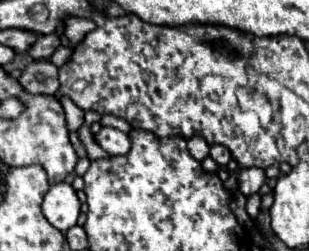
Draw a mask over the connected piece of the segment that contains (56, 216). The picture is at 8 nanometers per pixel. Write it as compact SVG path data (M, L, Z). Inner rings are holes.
M66 182L50 186L42 202L42 214L54 228L58 228L64 234L68 228L76 224L80 214L76 190Z

